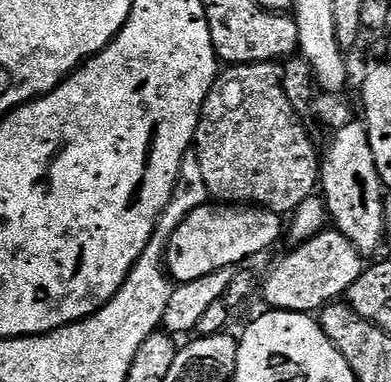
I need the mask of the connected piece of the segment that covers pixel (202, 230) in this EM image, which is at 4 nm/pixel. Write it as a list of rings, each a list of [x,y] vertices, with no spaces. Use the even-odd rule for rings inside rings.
[[[208,202],[193,210],[177,226],[167,244],[165,263],[167,275],[172,281],[184,284],[197,278],[205,278],[205,274],[213,274],[213,270],[235,268],[242,260],[251,260],[271,248],[285,232],[285,222],[280,213],[267,208],[256,208],[252,205],[224,204]]]

